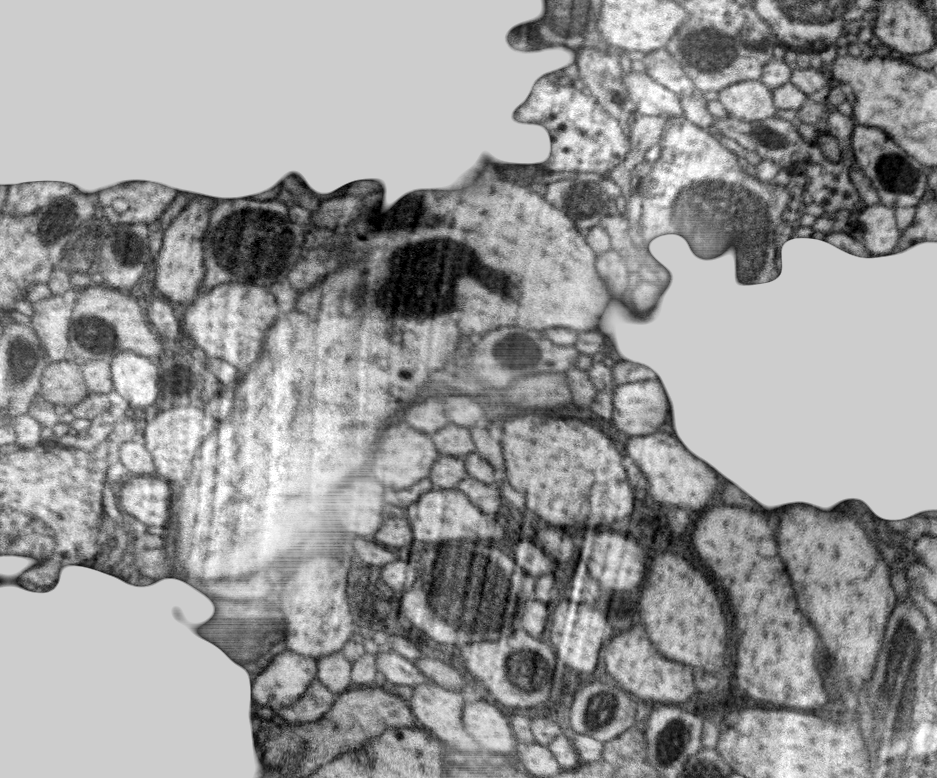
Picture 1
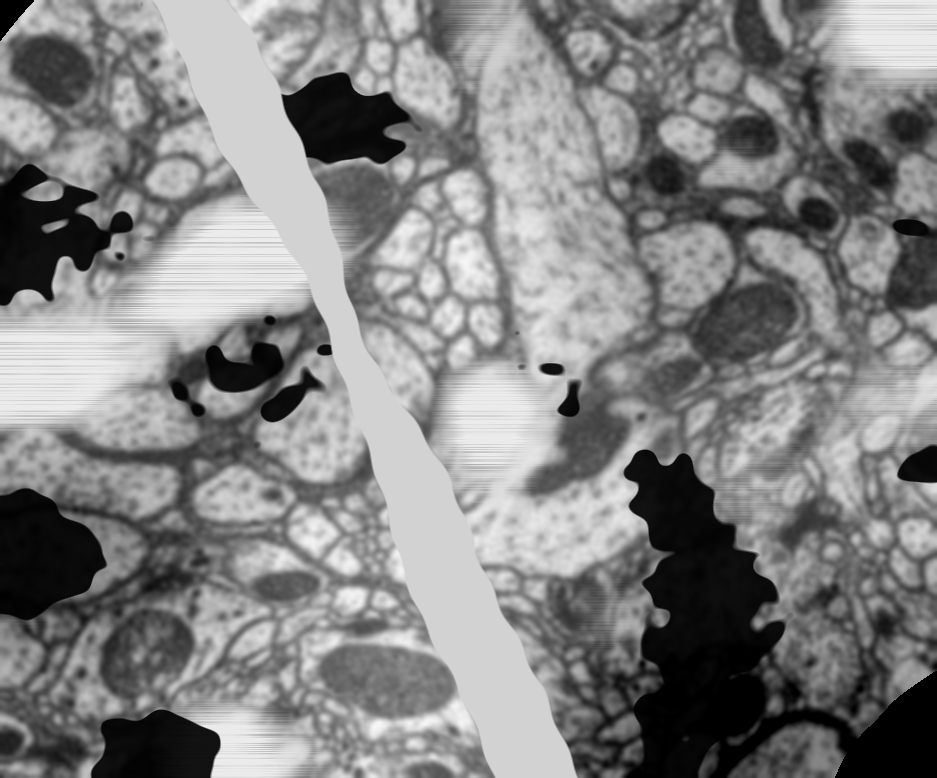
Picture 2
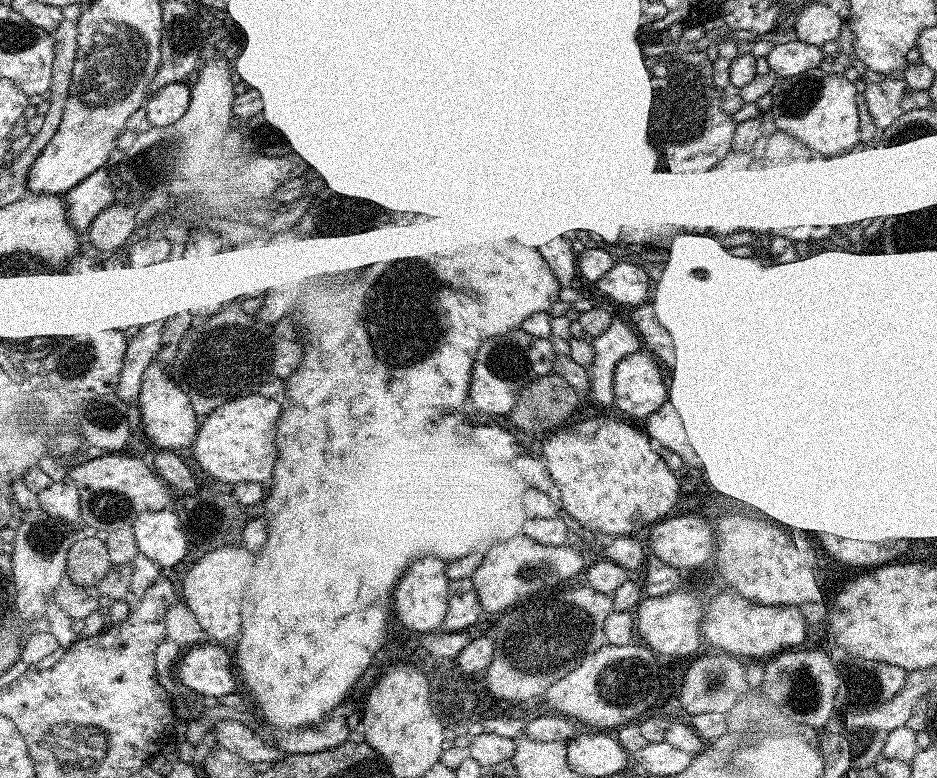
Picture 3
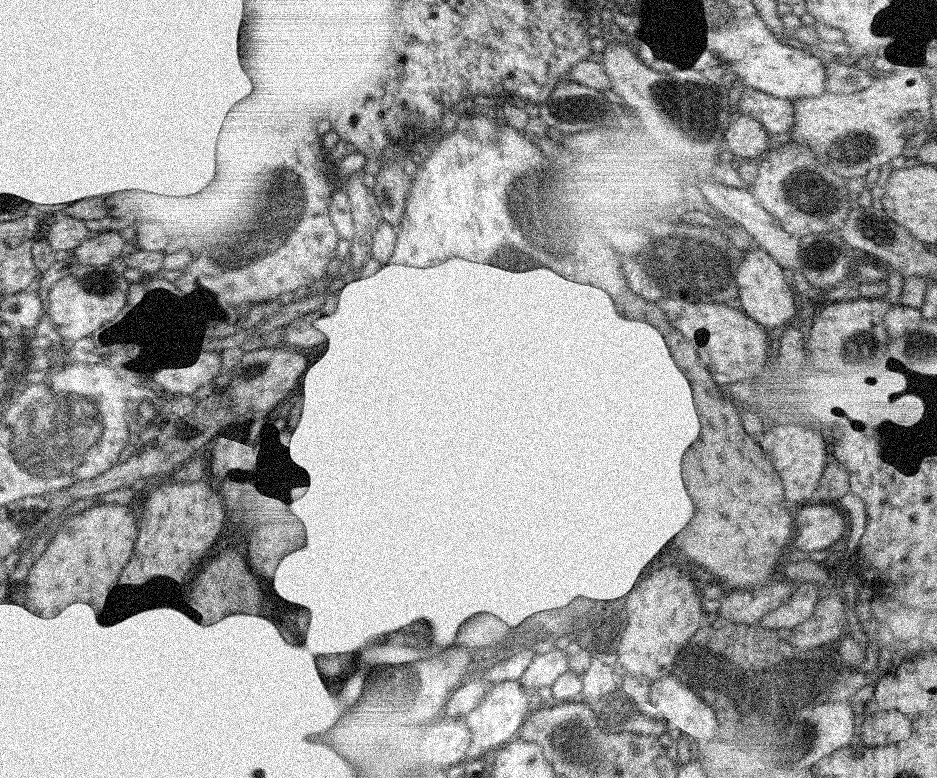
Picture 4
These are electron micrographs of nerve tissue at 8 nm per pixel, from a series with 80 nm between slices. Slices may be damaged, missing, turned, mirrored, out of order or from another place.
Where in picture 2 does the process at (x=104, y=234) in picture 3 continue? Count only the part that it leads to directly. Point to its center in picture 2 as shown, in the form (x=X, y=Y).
(x=883, y=328)

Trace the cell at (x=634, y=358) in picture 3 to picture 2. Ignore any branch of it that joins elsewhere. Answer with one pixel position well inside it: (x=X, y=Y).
(x=312, y=532)

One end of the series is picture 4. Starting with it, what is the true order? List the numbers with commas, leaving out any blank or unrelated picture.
4, 3, 1, 2

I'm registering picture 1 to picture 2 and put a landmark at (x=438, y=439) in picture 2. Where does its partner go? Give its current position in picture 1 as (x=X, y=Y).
(x=540, y=393)

